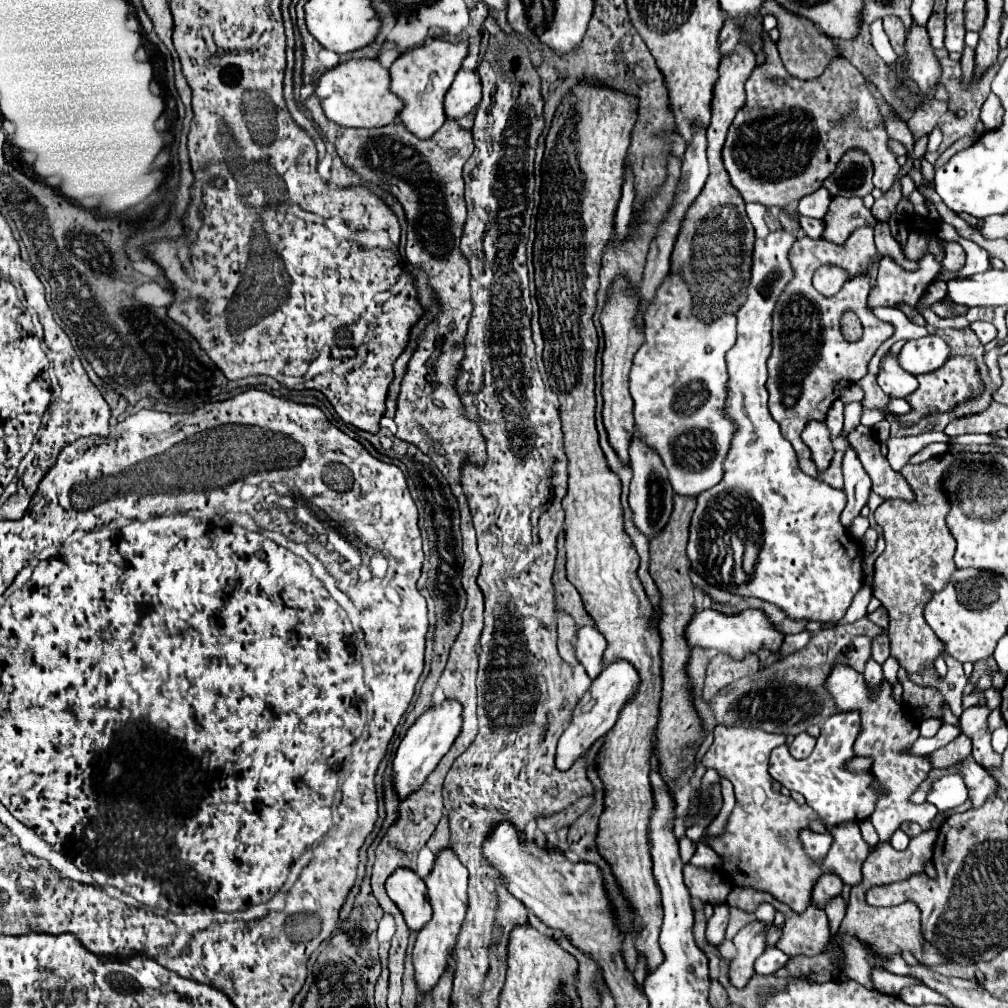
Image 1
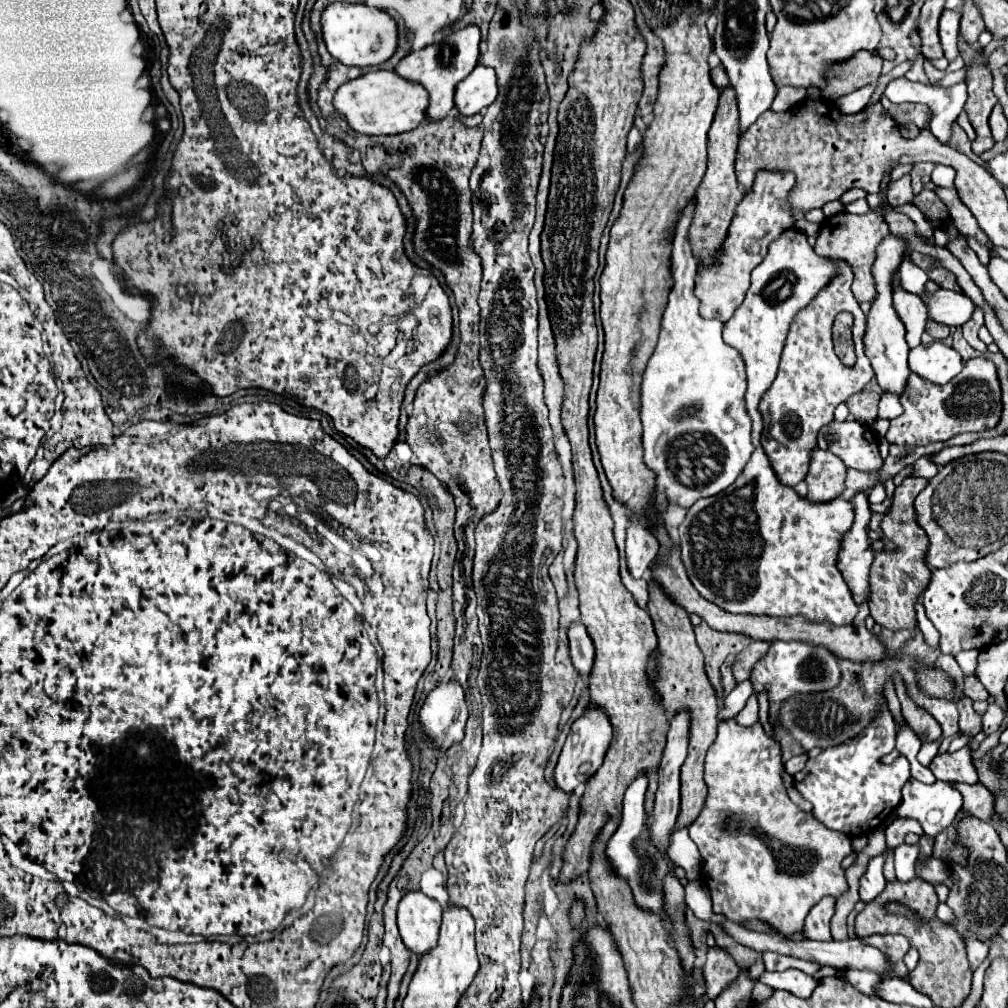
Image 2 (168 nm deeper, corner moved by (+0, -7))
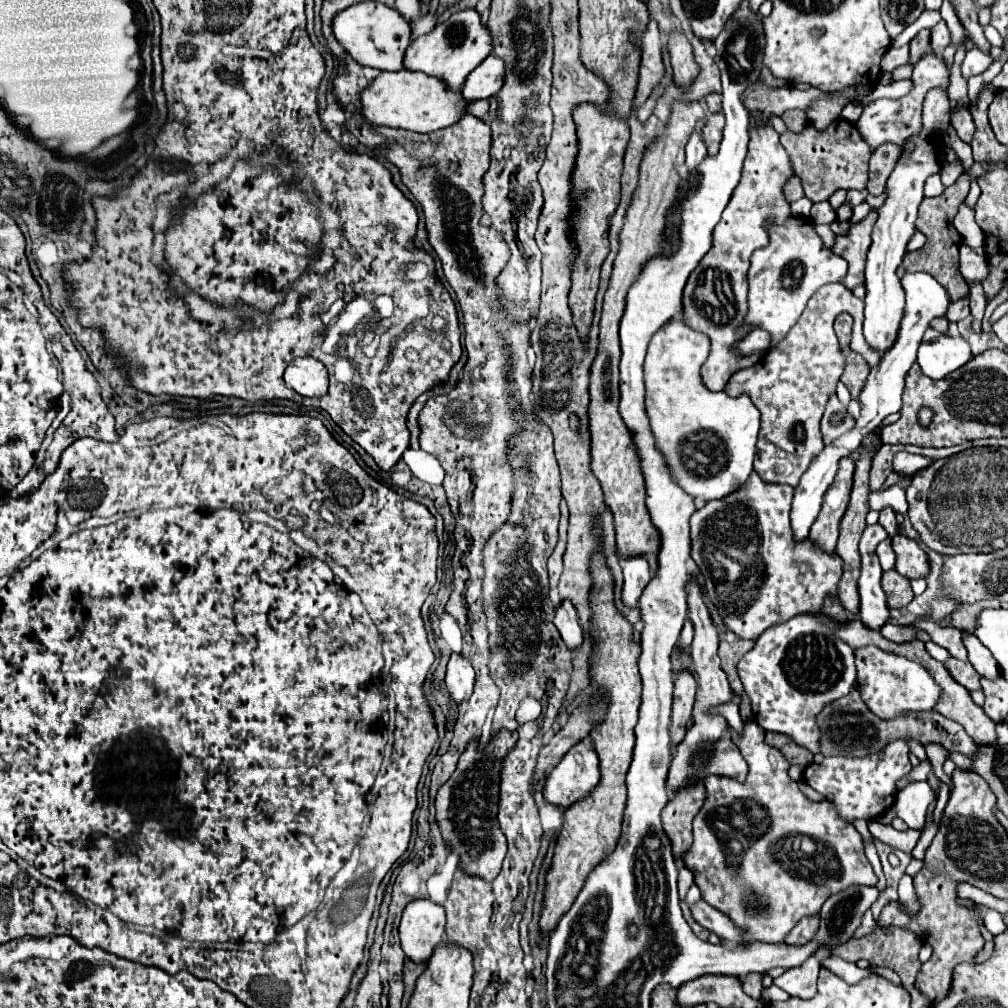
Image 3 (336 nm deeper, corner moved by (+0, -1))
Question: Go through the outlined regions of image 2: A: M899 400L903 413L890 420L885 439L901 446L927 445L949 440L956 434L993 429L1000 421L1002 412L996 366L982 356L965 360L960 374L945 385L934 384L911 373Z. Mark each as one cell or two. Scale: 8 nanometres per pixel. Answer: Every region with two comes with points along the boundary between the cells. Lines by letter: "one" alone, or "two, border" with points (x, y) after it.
A: one

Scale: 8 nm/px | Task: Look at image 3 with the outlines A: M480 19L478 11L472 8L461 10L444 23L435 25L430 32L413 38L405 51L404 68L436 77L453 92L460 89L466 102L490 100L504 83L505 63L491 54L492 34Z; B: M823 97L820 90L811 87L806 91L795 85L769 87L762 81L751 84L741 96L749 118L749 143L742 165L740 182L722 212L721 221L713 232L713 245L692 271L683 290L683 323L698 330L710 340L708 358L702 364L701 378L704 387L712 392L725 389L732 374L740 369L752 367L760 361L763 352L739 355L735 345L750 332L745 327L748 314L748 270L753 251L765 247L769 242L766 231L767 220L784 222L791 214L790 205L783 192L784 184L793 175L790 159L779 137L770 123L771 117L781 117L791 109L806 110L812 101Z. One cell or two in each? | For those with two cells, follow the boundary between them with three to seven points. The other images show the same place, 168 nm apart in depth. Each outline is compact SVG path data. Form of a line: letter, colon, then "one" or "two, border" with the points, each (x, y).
A: two, border (490, 54), (465, 77), (465, 81), (460, 88)
B: one

